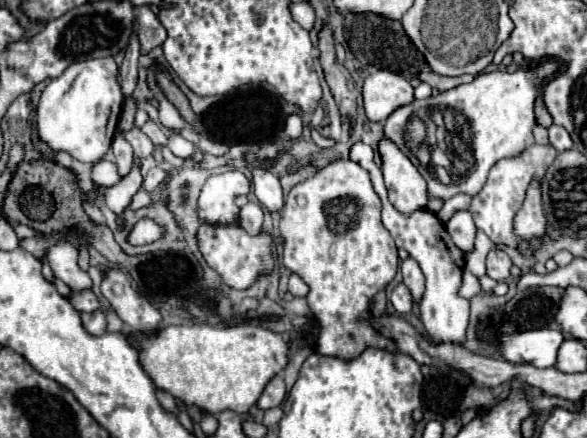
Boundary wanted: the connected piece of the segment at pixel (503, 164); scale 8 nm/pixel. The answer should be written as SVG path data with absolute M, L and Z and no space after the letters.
M532 144L528 146L526 150L522 150L518 156L512 156L512 158L502 158L498 160L490 174L488 174L488 182L484 184L484 188L472 198L472 204L470 204L470 212L474 216L474 222L478 228L482 228L482 232L498 246L508 246L508 248L514 248L518 250L522 256L526 258L534 258L536 250L554 242L556 238L550 234L550 226L546 226L546 234L544 236L538 236L538 238L530 238L530 240L524 240L520 236L514 234L514 218L516 214L520 212L522 208L522 202L526 198L526 190L530 186L532 180L542 180L548 166L554 162L554 158L558 156L556 148L552 144Z

